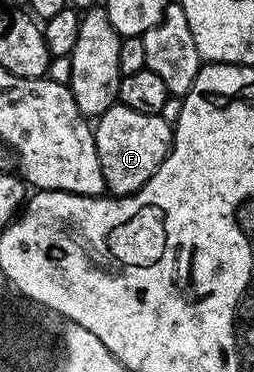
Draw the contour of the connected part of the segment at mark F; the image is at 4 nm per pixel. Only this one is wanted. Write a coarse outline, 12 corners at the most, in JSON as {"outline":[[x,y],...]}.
{"outline":[[119,102],[93,137],[106,189],[129,196],[173,147],[174,125]]}

